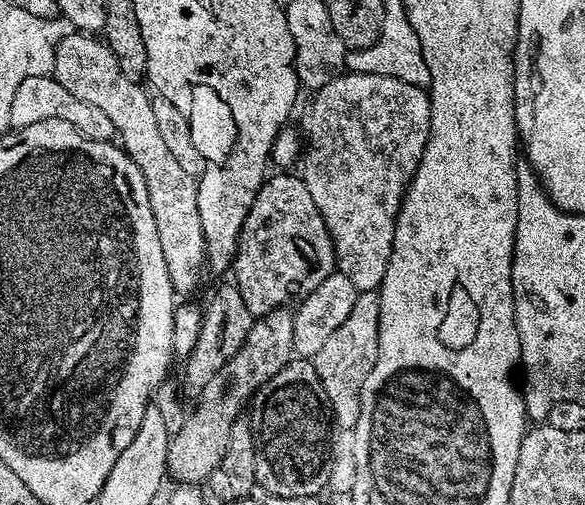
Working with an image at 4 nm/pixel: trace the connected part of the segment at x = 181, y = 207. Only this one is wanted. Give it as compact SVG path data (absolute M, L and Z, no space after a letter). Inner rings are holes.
M73 30L63 37L55 48L55 80L77 94L81 102L93 102L103 113L109 114L124 152L137 162L149 190L149 206L153 206L153 218L157 222L157 234L161 238L161 250L165 254L165 266L169 266L169 278L176 293L191 292L203 276L207 264L205 234L201 230L201 214L197 214L196 177L190 176L173 158L164 141L157 117L153 114L151 96L140 81L127 76L121 70L121 62L102 39ZM123 139L123 140L122 140Z

